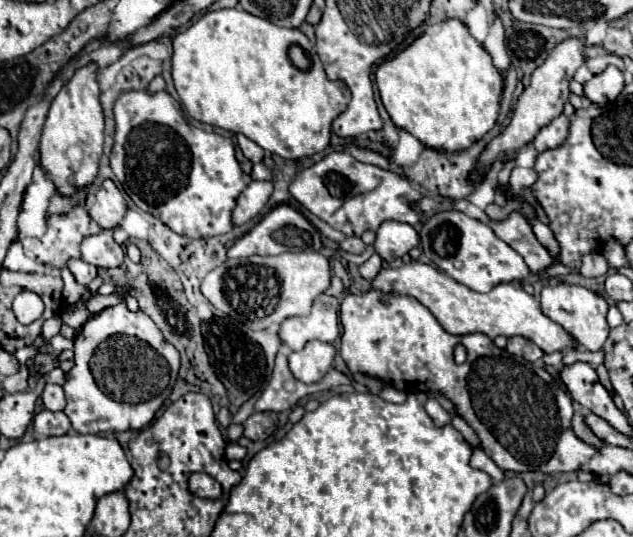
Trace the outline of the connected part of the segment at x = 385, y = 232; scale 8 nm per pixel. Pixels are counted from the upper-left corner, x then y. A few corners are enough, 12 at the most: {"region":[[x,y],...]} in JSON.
{"region":[[387,220],[373,246],[385,262],[419,246],[411,224]]}

